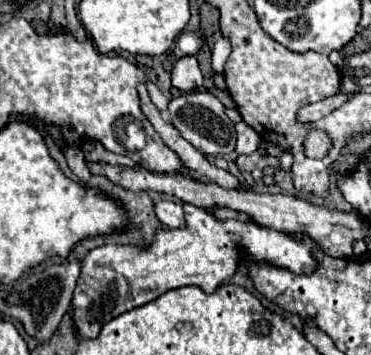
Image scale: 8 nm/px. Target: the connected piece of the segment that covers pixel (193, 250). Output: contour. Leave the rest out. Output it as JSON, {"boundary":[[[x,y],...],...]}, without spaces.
{"boundary":[[[184,204],[184,218],[186,228],[158,230],[158,236],[148,250],[108,244],[90,250],[84,256],[80,278],[72,296],[72,322],[74,332],[80,338],[96,338],[102,326],[112,318],[156,300],[174,288],[198,286],[206,294],[212,294],[238,270],[242,256],[282,266],[296,274],[310,274],[318,266],[312,256],[312,248],[316,246],[312,238],[296,242],[286,232],[252,222],[220,222],[206,208],[198,208],[194,204]]]}

